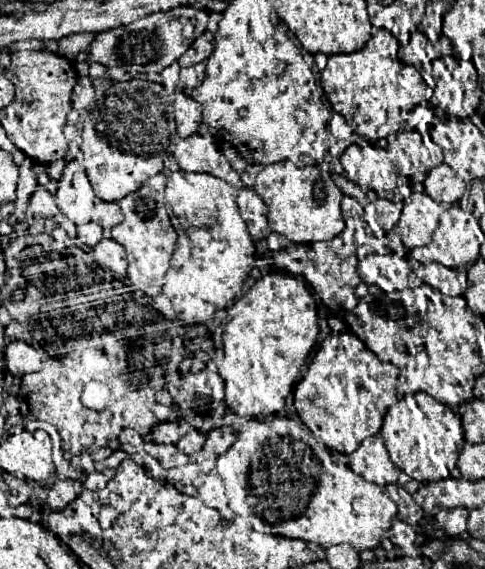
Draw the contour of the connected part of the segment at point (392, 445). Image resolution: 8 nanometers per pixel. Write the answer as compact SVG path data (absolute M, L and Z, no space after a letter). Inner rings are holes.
M427 393L407 395L391 405L379 435L385 441L393 465L419 483L433 483L449 477L465 447L461 417Z

